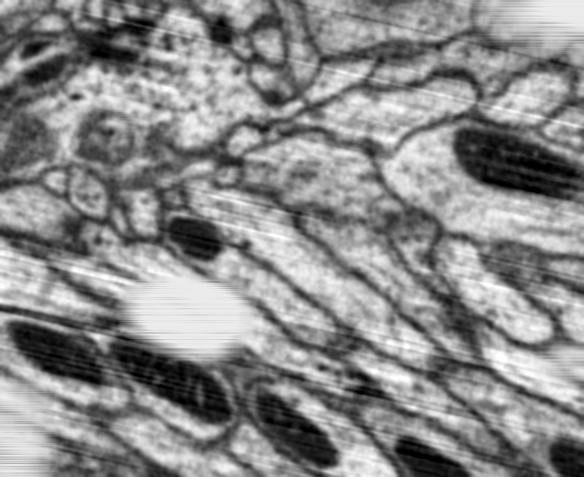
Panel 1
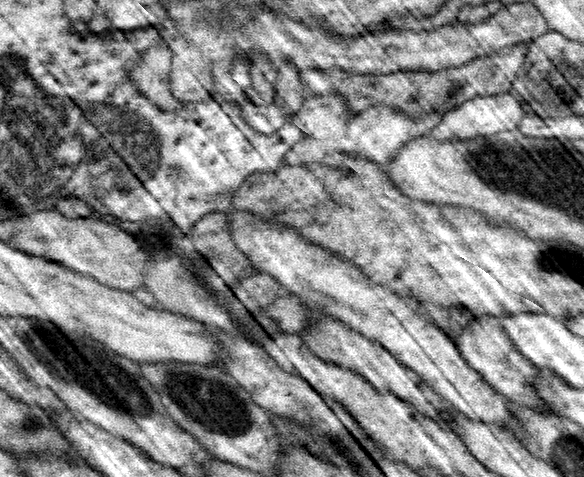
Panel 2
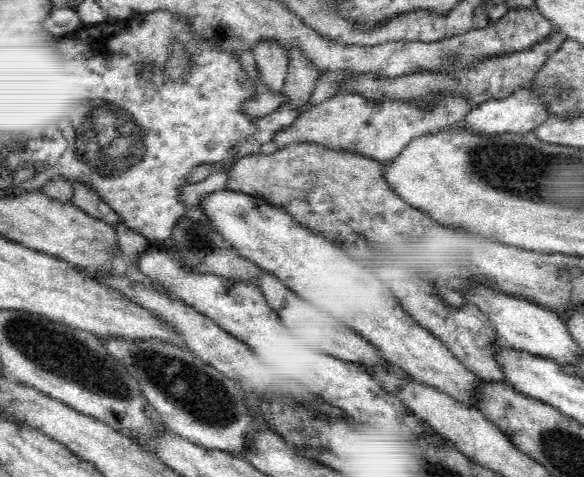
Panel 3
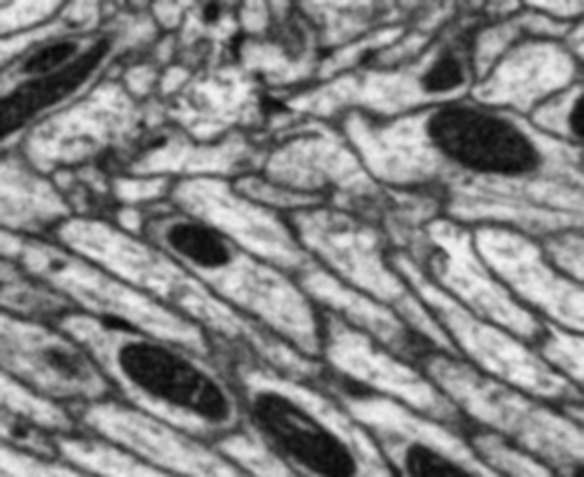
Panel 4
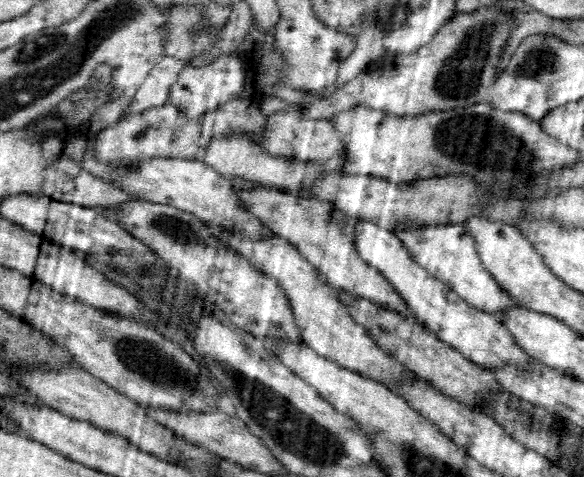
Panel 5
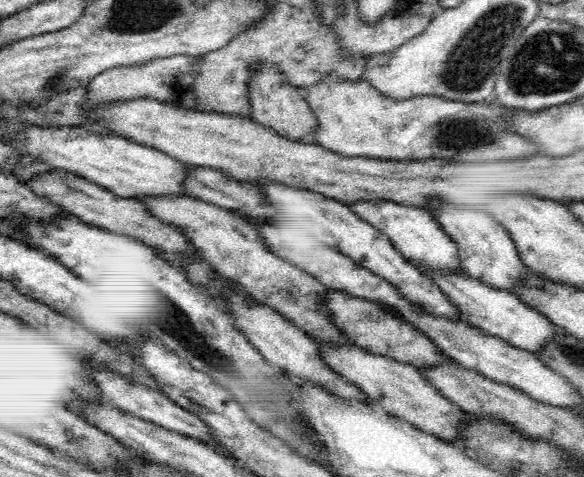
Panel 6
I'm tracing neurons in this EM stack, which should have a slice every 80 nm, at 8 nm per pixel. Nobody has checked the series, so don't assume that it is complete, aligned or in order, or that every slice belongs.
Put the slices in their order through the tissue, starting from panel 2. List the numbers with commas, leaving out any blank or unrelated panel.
2, 3, 1, 4, 5, 6

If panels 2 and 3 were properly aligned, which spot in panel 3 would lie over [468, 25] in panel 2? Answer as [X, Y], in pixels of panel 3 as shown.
[480, 33]

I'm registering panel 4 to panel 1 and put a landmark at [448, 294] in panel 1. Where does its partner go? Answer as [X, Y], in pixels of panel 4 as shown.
[460, 304]

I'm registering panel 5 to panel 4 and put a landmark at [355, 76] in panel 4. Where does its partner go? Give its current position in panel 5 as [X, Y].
[367, 86]

